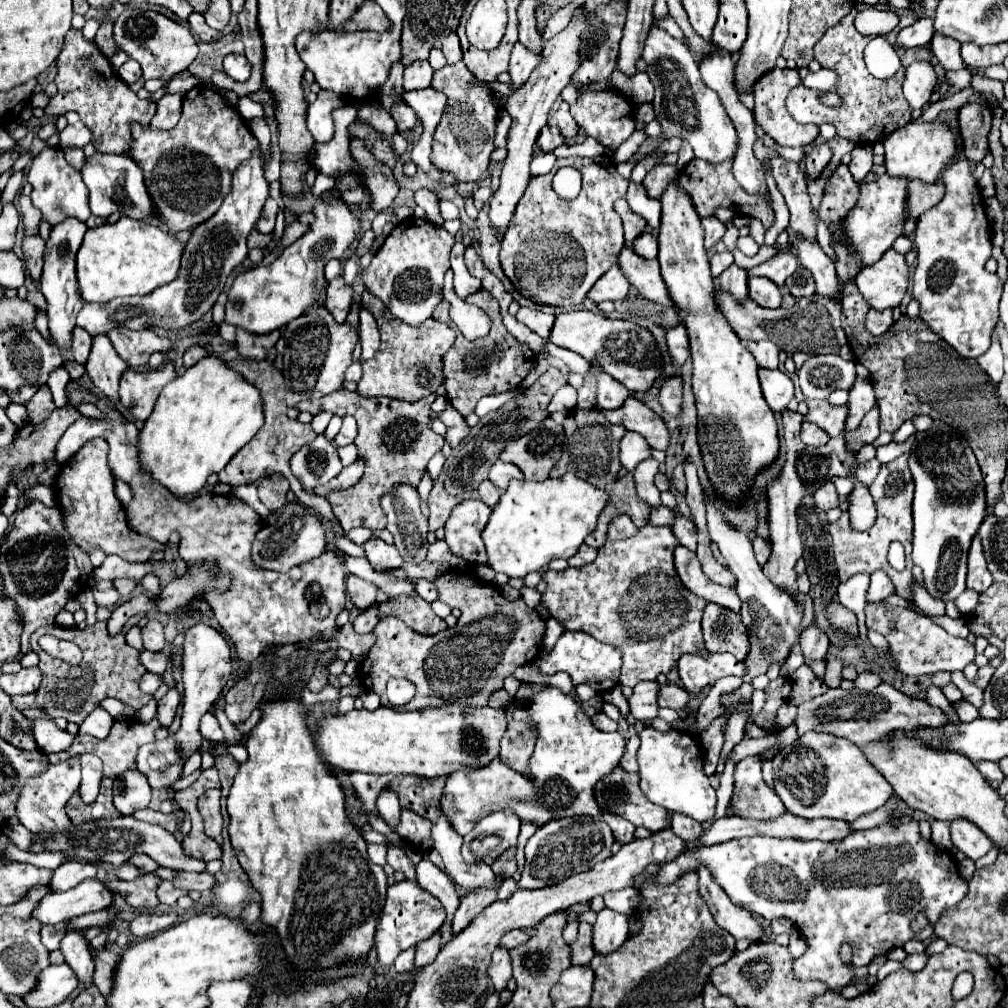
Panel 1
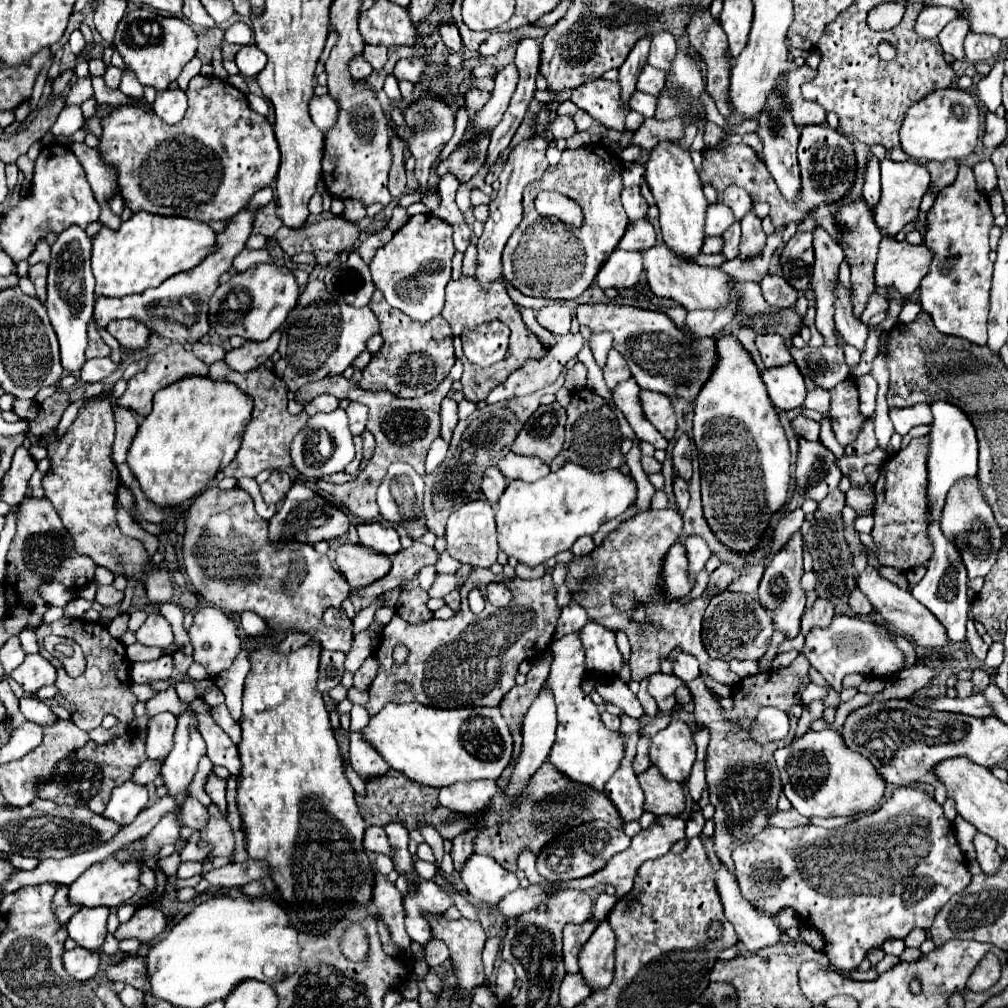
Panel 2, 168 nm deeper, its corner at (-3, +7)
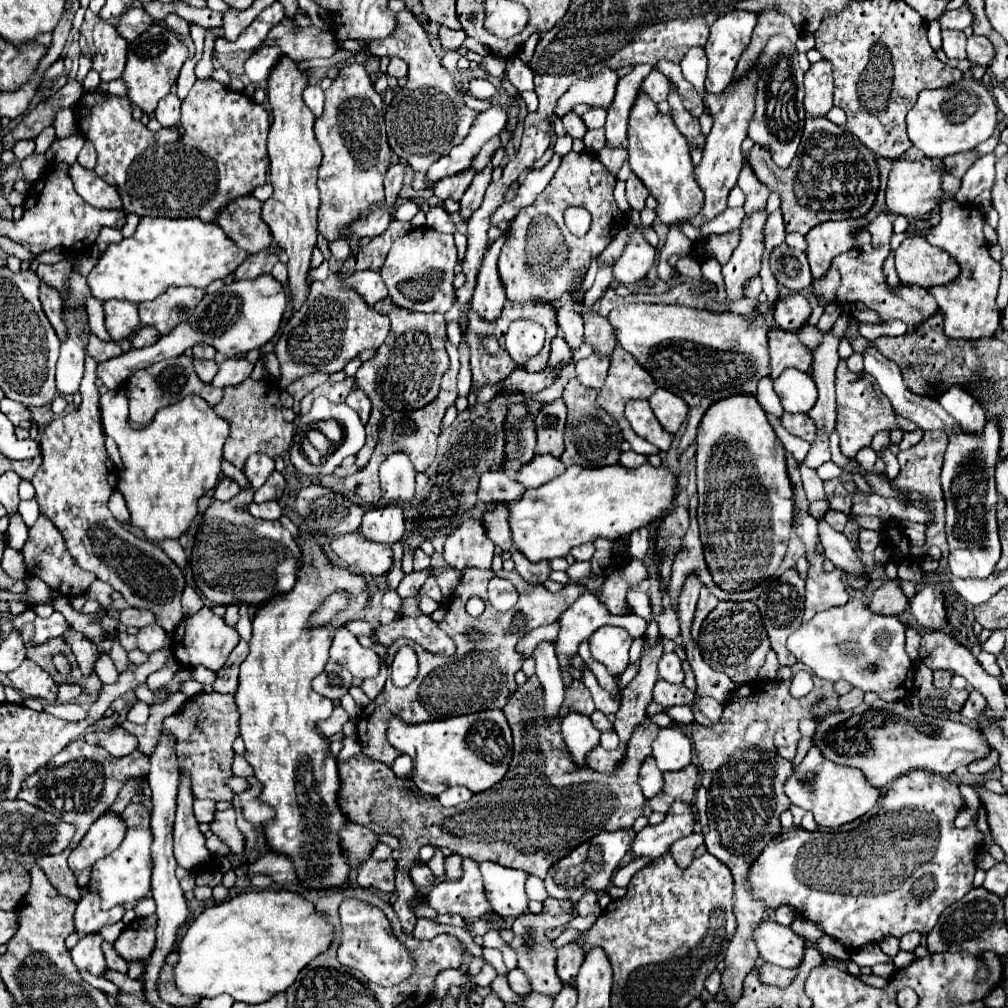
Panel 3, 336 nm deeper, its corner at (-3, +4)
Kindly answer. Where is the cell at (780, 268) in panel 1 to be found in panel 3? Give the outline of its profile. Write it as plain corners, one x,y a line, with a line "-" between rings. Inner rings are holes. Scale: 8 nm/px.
843,219
843,221
825,221
813,227
805,239
809,243
807,255
813,279
819,279
823,271
831,265
831,259
855,249
855,235
861,231
865,223
857,219

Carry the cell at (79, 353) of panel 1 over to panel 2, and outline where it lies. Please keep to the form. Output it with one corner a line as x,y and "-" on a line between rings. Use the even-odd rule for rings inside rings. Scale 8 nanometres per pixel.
91,320
91,324
89,324
89,330
87,330
87,334
89,334
89,346
87,346
87,352
85,352
85,356
87,358
95,358
95,356
109,356
109,346
101,340
101,336
99,336
99,330
97,330
97,326
95,326
95,322

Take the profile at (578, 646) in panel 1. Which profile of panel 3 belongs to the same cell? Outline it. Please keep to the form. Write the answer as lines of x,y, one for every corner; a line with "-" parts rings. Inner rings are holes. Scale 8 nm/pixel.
605,625
589,637
589,643
593,659
603,663
609,669
609,673
619,675
627,669
629,647
633,643
633,637
623,627

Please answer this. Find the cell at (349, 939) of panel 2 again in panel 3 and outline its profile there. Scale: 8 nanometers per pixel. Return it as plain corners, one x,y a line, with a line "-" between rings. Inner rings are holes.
345,899
339,907
339,917
341,917
341,945
337,957
345,967
361,971
369,981
383,987
393,987
403,979
411,977
413,959
409,955
409,949
395,937
389,919
379,907
365,903
361,899

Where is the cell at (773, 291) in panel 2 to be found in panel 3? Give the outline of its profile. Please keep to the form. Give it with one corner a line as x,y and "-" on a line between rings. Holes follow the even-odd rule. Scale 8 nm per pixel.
795,293
791,297
779,299
775,305
775,323
785,331
799,331
811,317
809,301

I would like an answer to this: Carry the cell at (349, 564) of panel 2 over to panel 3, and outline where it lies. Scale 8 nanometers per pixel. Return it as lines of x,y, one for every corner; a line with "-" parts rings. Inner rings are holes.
363,533
333,537
331,549
361,575
385,575
393,565
393,551
385,543
371,543

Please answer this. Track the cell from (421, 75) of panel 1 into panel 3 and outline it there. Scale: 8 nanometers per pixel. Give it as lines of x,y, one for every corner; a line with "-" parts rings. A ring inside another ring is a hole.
393,57
393,59
389,61
387,75
397,77
397,79
405,79
405,77
407,77
407,63
403,63
403,59
399,59
399,57

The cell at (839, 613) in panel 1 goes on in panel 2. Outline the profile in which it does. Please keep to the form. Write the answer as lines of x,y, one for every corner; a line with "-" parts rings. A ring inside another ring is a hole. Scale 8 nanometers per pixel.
855,588
851,594
849,594
849,608
853,614
857,616
869,616
873,612
869,600
865,598
863,592
859,592
859,588

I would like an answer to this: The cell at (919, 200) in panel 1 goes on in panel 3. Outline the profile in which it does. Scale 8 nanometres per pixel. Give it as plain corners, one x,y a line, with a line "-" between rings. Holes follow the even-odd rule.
967,151
967,153
949,155
949,157
943,159
943,163
945,163
945,169
947,169
951,175
955,175
955,177
961,179
961,177
967,173
967,169
969,169
977,159
979,159
977,151

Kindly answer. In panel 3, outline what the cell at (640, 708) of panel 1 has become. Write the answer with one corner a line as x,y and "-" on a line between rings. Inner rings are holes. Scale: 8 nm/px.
659,679
655,689
653,689
653,699
657,703
661,703
663,707
691,703
693,697
695,697
695,693
691,689
687,689
685,685
671,685
671,683
663,681
663,679

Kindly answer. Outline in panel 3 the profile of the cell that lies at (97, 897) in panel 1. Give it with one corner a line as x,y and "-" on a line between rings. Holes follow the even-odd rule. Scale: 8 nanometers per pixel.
127,805
121,813
121,819
127,827
123,843
105,859
99,859
93,867
93,877
89,883
89,891
99,891
103,897
103,909
111,909
113,905
133,905
139,899
147,897
151,891
151,811
145,805

